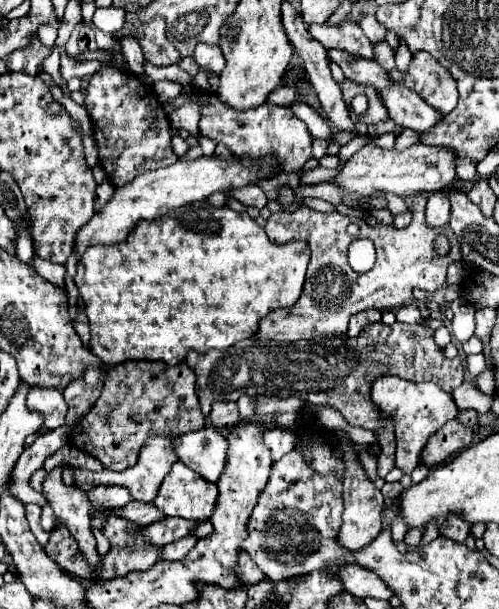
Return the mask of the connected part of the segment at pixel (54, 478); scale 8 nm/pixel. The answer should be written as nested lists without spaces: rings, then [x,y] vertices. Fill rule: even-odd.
[[[61,463],[61,465],[53,467],[51,471],[47,471],[41,493],[47,497],[57,519],[69,527],[73,537],[77,537],[79,549],[85,551],[89,547],[97,547],[95,537],[91,533],[91,517],[89,517],[91,503],[89,503],[85,491],[81,491],[77,487],[67,487],[61,481],[61,471],[65,467],[67,465]]]

